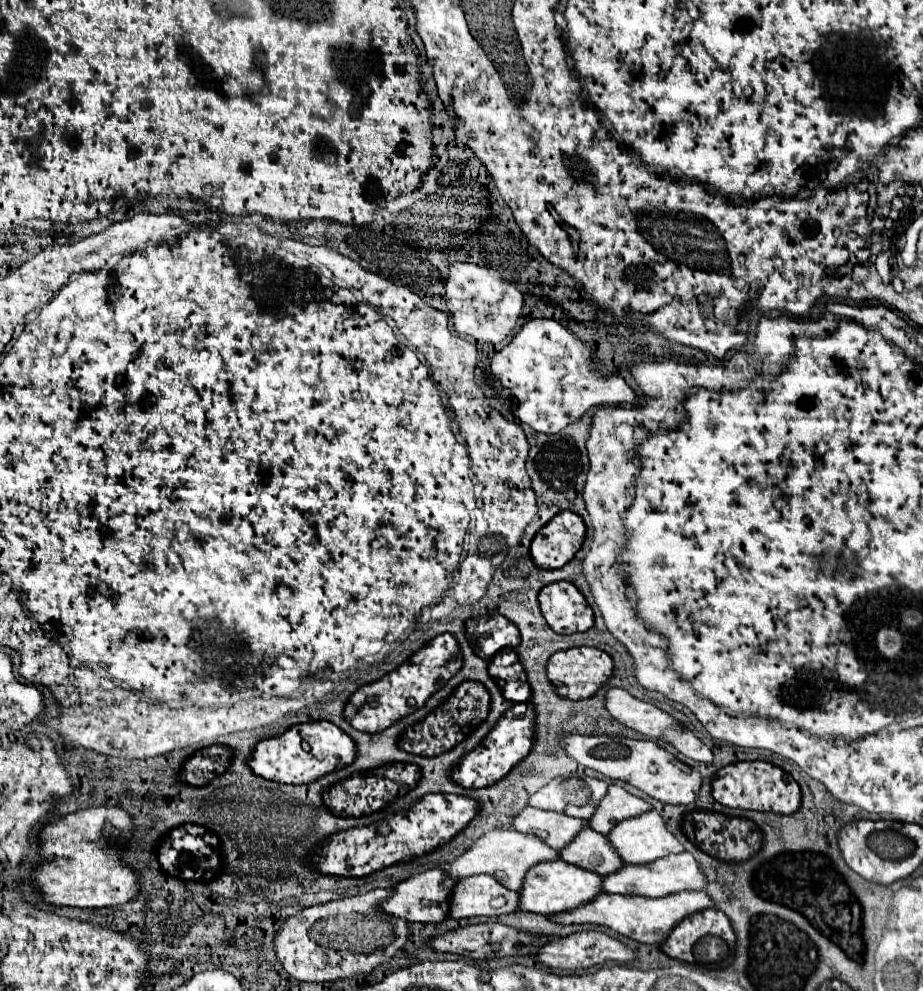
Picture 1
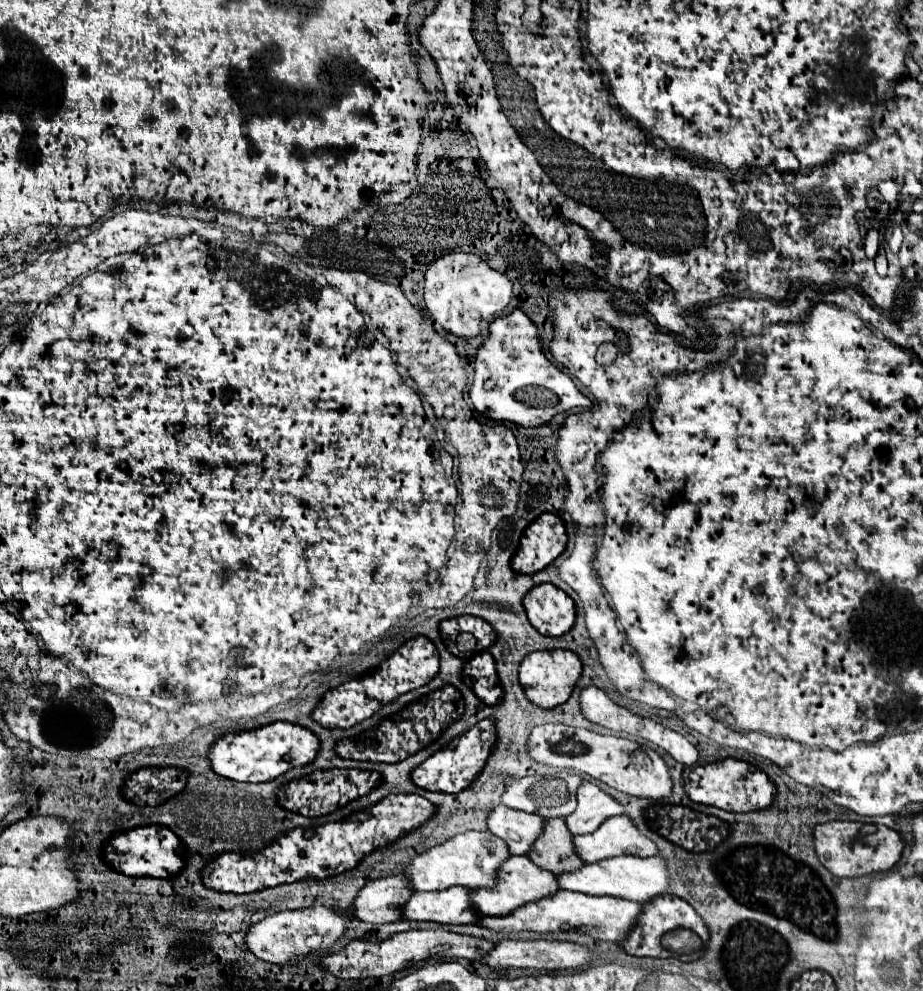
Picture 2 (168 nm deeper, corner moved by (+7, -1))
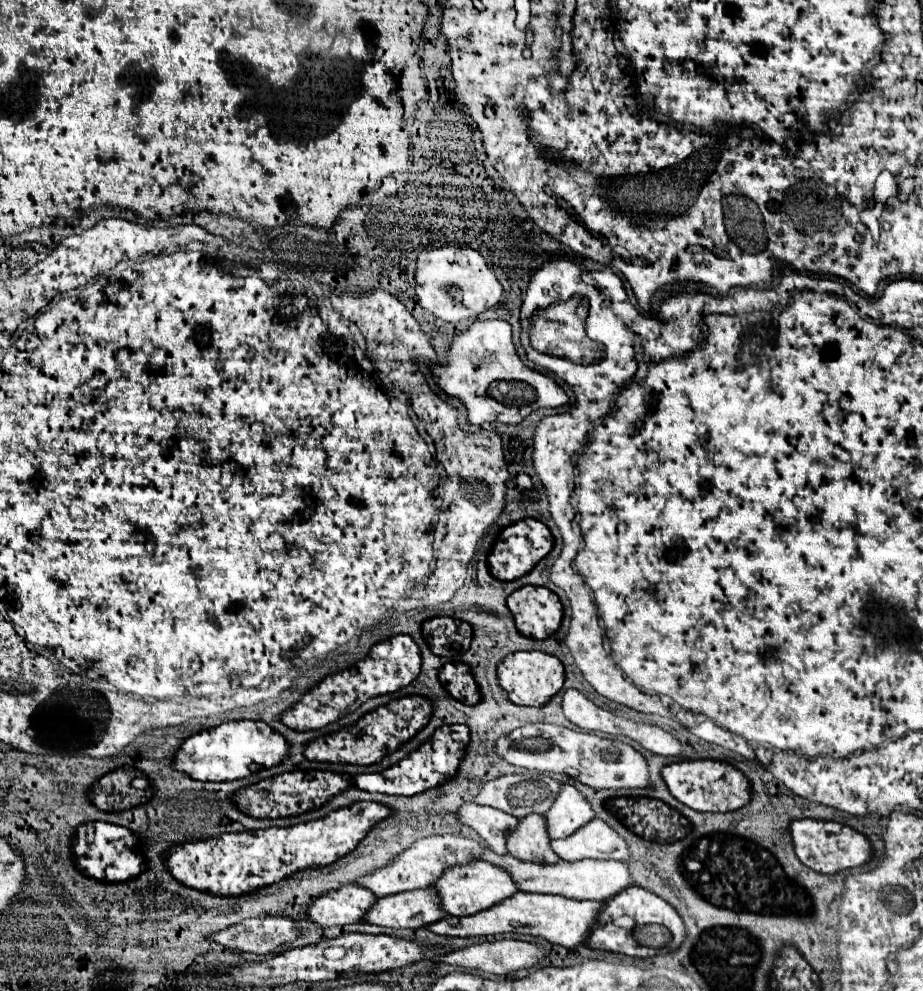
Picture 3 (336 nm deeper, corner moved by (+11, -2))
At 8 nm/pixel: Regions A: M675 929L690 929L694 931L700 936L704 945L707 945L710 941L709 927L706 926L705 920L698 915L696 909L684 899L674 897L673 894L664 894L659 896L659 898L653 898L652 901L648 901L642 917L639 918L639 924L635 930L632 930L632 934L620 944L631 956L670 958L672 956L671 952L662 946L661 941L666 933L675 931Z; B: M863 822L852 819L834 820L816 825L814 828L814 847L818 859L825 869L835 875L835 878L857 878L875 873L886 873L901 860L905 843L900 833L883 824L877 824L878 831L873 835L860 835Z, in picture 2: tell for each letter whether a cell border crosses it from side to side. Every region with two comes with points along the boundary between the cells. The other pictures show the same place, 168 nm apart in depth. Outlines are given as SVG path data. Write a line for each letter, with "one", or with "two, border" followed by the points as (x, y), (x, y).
A: one
B: one

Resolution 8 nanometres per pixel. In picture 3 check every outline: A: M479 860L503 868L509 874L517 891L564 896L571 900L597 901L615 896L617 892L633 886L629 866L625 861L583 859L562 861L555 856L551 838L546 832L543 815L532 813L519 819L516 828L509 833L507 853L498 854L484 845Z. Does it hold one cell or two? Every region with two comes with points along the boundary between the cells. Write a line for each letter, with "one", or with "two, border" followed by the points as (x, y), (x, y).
A: two, border (507, 853), (519, 859), (540, 863), (554, 863), (559, 860)

